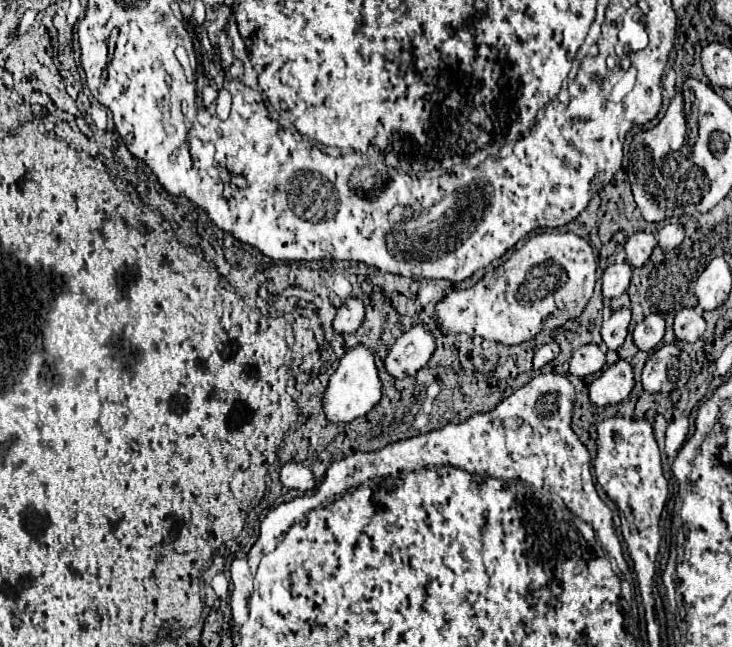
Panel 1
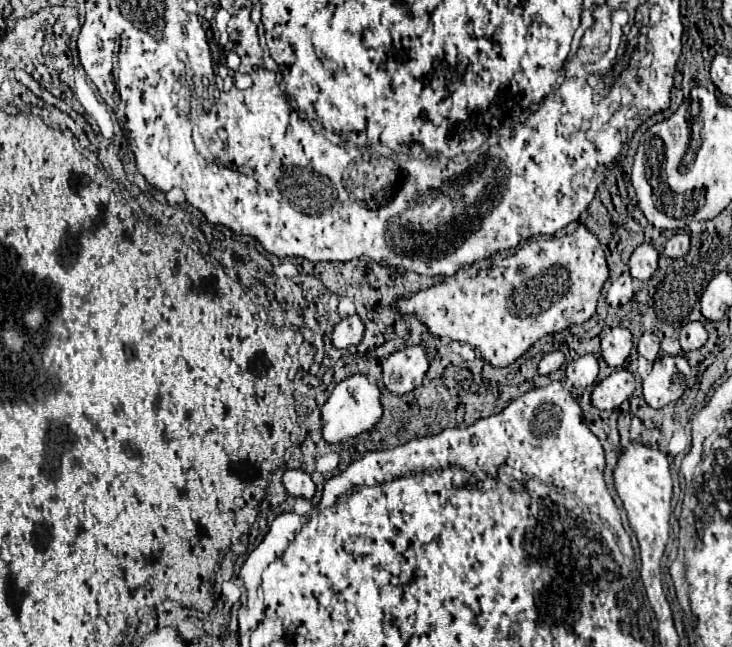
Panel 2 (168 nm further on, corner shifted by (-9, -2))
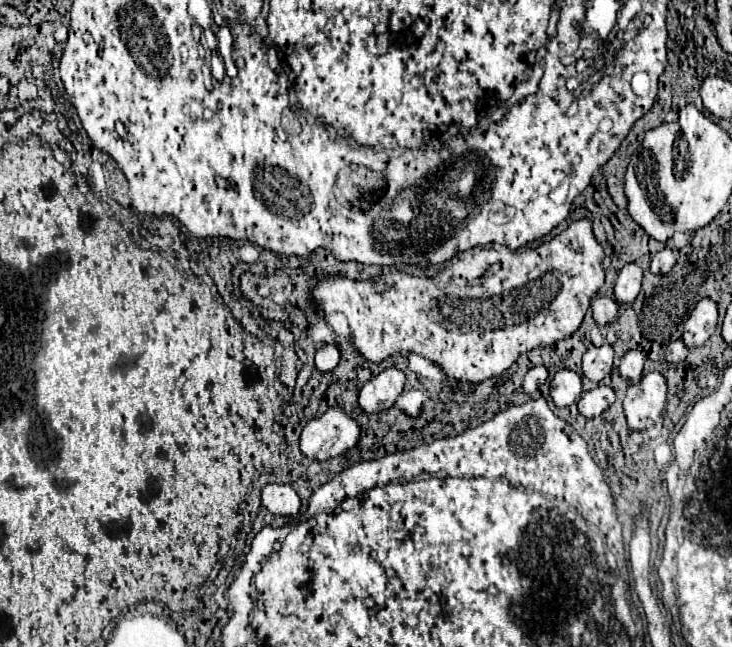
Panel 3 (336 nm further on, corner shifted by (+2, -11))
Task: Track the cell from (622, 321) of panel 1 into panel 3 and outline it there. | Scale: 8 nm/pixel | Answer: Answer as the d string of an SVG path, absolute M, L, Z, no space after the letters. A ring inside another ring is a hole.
M603 344L603 346L589 346L589 350L583 354L583 374L591 382L601 382L605 376L611 374L613 370L613 346Z

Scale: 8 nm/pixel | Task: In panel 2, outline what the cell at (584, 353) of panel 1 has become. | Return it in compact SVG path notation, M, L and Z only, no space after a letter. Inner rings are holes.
M594 355L578 357L566 367L566 379L574 387L588 387L596 381L596 377L598 377L598 359Z

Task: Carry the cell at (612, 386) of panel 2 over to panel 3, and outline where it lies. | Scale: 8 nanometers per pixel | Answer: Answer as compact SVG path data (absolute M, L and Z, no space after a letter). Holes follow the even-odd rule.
M599 384L597 388L593 388L581 396L579 412L585 418L593 418L593 416L599 416L603 410L607 410L613 402L615 402L613 388L607 384Z

